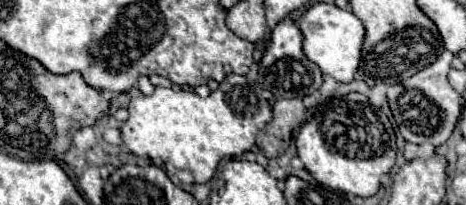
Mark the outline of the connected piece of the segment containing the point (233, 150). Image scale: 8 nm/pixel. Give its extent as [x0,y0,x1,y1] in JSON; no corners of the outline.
[121,75,271,183]

